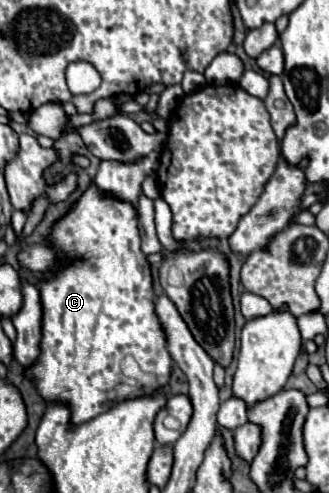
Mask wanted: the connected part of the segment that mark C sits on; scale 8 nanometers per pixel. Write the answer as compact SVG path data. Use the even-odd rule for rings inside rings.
M89 188L75 204L71 214L55 224L55 248L73 256L75 262L59 272L53 280L41 280L43 300L43 340L39 360L25 370L25 376L35 382L37 392L47 402L67 402L73 412L73 422L81 424L101 412L101 402L135 398L155 392L169 382L173 360L165 348L165 336L153 308L151 270L141 252L141 238L137 230L137 210L131 204L101 196ZM131 356L135 370L123 372L125 358Z

